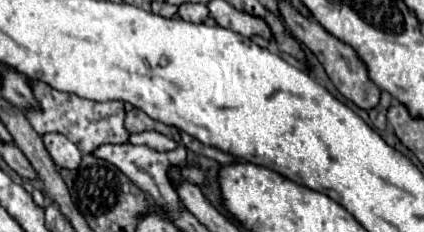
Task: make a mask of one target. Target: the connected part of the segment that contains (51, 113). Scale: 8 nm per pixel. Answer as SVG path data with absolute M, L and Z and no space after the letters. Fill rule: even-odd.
M31 82L31 88L33 88L35 100L39 102L39 108L25 108L23 112L39 136L45 136L49 132L59 132L59 134L67 136L83 154L93 154L103 144L127 142L129 132L123 126L123 120L125 120L123 102L83 100L75 94L57 92L43 82ZM111 118L115 118L115 120L111 120ZM99 120L107 120L107 122L99 122Z

